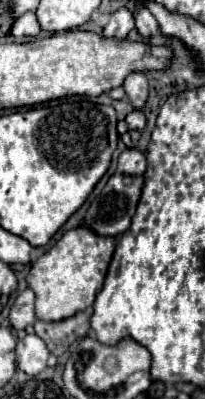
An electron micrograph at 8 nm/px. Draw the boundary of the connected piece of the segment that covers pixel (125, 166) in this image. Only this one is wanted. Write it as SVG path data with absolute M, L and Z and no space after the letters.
M126 149L118 159L118 173L122 175L142 175L146 171L146 157L136 149Z

